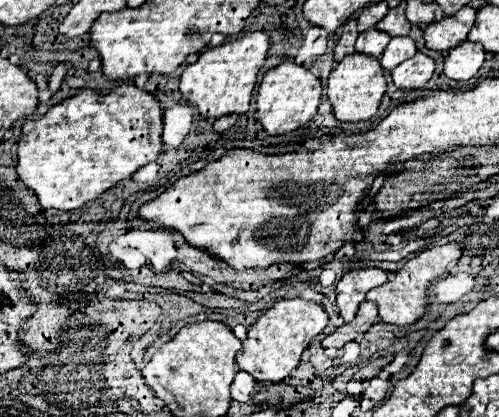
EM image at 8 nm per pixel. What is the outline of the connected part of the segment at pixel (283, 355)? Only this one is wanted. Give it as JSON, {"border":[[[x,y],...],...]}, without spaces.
{"border":[[[282,298],[250,326],[242,350],[236,354],[236,364],[256,382],[282,382],[298,366],[302,352],[326,328],[326,324],[328,314],[320,304],[304,298]]]}

